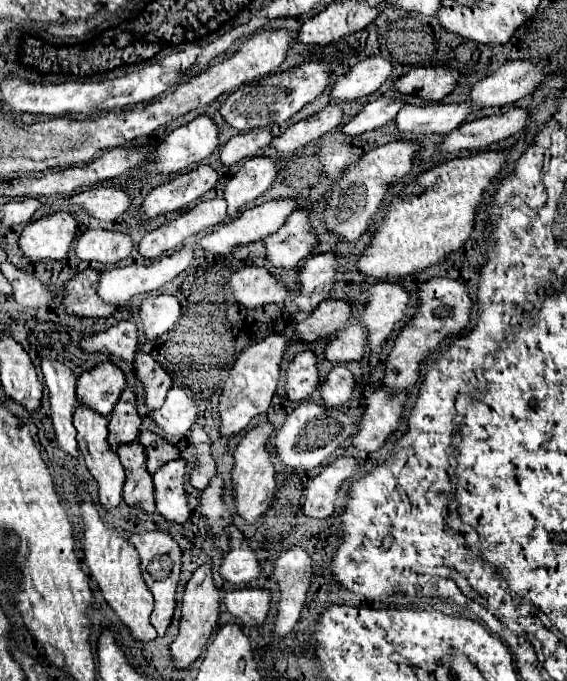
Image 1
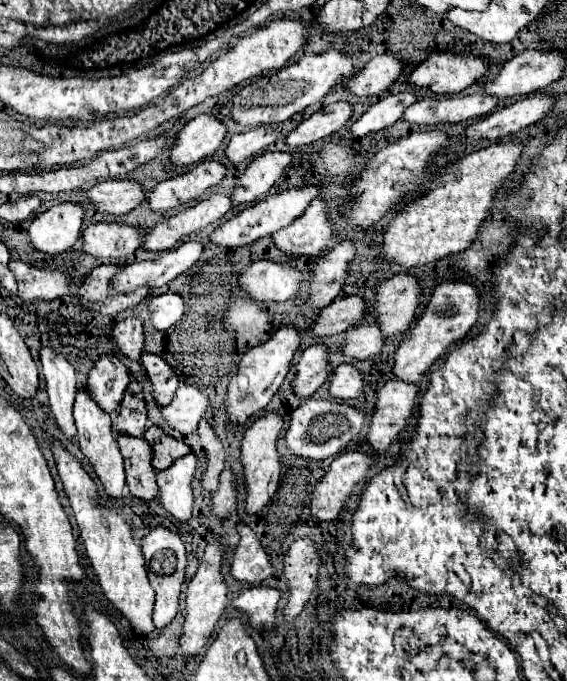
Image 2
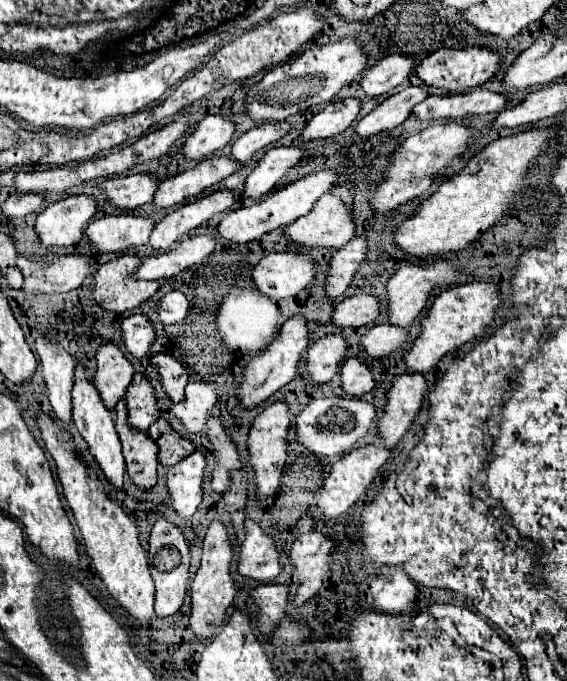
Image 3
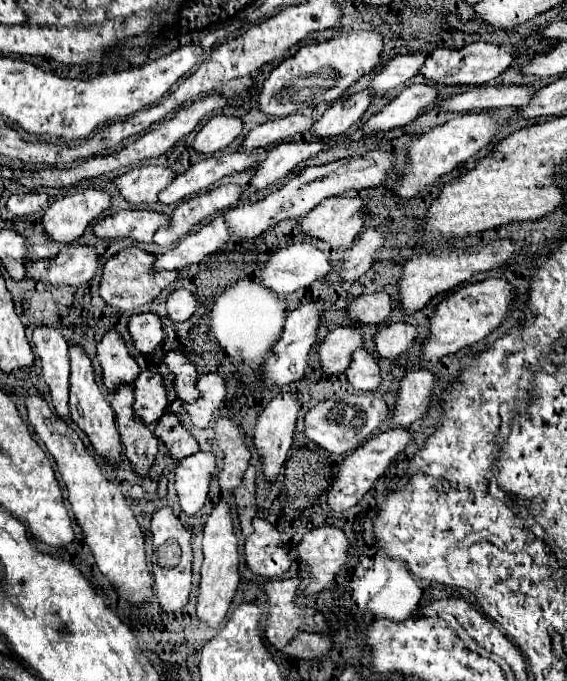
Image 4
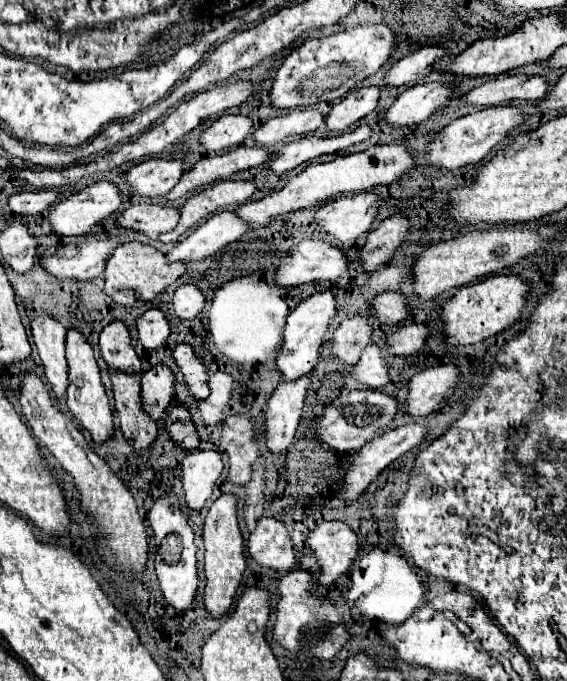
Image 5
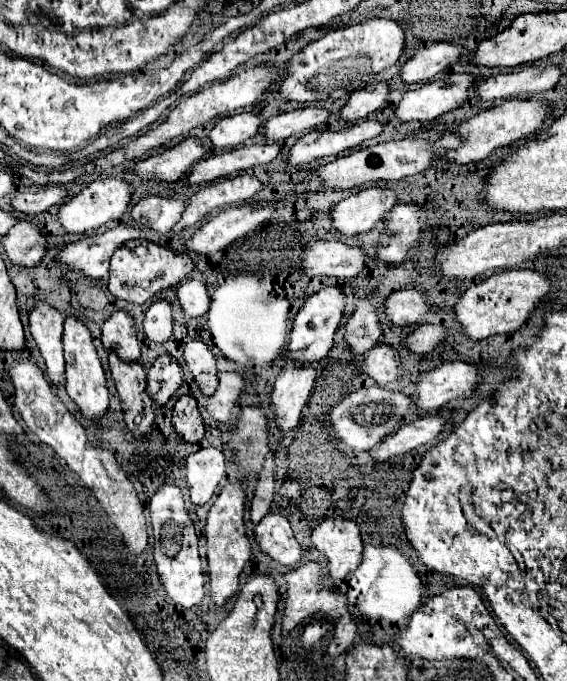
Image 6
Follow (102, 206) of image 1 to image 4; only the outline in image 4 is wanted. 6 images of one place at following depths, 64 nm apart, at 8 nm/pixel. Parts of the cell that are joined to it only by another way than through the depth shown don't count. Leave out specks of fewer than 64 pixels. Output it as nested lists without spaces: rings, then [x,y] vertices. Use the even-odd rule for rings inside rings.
[[[142,166],[114,178],[114,184],[126,202],[138,206],[138,204],[156,202],[158,192],[164,190],[172,180],[174,172],[170,168]]]

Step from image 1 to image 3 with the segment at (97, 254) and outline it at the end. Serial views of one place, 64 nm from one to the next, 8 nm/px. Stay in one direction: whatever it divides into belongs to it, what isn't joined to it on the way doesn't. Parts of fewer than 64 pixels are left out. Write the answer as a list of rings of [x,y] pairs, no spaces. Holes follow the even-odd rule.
[[[104,216],[86,228],[86,236],[96,254],[126,254],[136,246],[148,244],[154,224],[148,216]]]

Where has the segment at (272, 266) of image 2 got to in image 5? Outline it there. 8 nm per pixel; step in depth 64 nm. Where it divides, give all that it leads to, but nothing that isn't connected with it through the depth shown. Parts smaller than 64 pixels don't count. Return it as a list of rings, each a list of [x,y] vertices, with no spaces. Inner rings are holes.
[[[304,240],[288,250],[278,262],[274,284],[296,288],[318,280],[336,280],[348,270],[348,258],[342,250],[322,240]]]

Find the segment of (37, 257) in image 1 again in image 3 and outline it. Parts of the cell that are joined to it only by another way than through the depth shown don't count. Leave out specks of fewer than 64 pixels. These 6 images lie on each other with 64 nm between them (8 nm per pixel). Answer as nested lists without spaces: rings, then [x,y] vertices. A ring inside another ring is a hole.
[[[68,196],[38,214],[34,232],[46,248],[74,246],[94,214],[96,202],[90,196]]]

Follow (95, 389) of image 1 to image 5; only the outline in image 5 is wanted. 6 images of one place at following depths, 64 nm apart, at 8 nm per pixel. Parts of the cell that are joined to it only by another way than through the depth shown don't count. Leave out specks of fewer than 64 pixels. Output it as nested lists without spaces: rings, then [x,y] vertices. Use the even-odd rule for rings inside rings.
[[[122,322],[108,324],[100,334],[100,356],[114,372],[140,374],[140,358],[134,352],[130,334]]]

